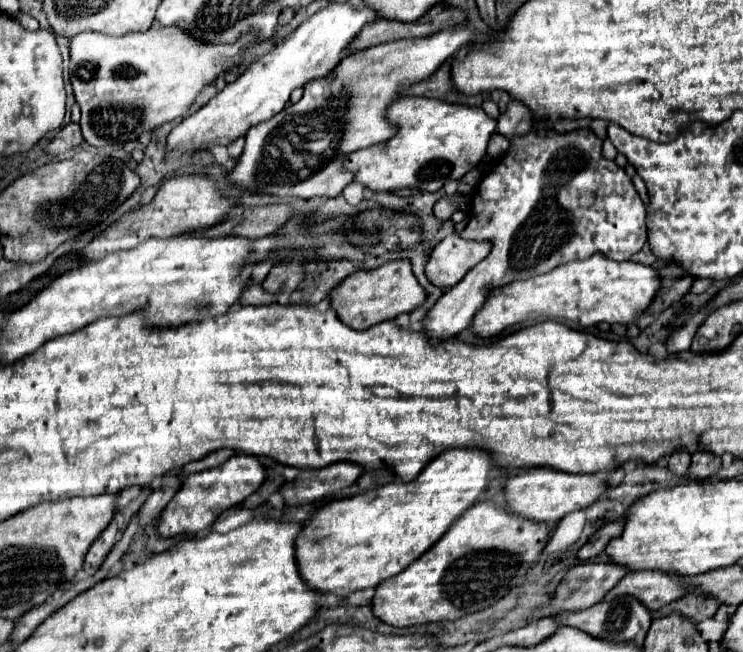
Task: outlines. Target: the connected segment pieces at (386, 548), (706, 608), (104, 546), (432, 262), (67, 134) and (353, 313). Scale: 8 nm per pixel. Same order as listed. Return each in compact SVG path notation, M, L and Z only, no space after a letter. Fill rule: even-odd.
M455 448L447 450L435 460L431 460L425 470L409 484L391 482L373 490L359 492L351 498L331 500L329 504L317 508L303 530L295 538L295 560L299 574L305 584L321 594L335 594L347 598L351 592L363 588L375 588L385 578L391 578L415 562L423 552L427 552L469 506L487 488L487 476L493 468L493 460L485 450L477 448Z
M691 594L691 596L683 596L681 600L675 600L673 604L667 604L665 608L661 608L657 612L651 612L651 616L661 618L661 616L669 616L669 614L677 612L679 616L685 616L691 622L697 624L697 622L701 622L705 618L715 616L717 608L719 608L717 600L701 596L701 594Z
M113 520L113 522L99 534L99 538L95 540L95 544L89 548L89 552L87 552L87 556L85 556L85 562L91 564L91 566L99 566L99 564L105 560L105 556L109 554L109 550L113 548L113 544L115 544L115 540L117 540L117 534L119 534L119 528L117 528L117 522Z
M459 234L443 238L425 266L425 276L439 288L455 286L475 264L479 264L491 250L489 242L463 240Z
M69 122L65 124L59 134L49 142L49 146L45 148L47 154L65 154L67 150L79 146L83 142L83 136L81 136L81 128L79 124L75 122Z
M391 260L375 270L359 270L339 282L331 294L331 308L337 316L355 330L367 330L379 322L393 320L403 312L415 310L425 300L425 290L419 286L417 278L411 272L409 260Z

